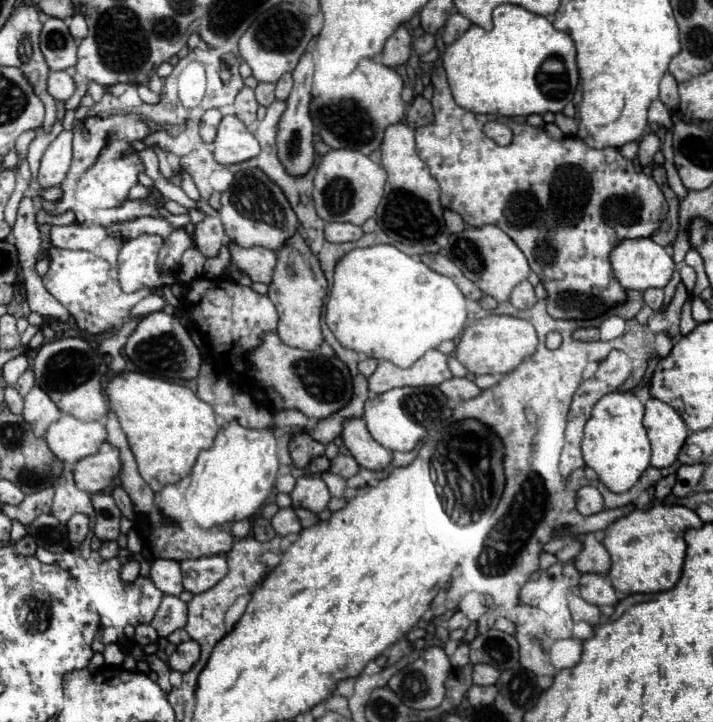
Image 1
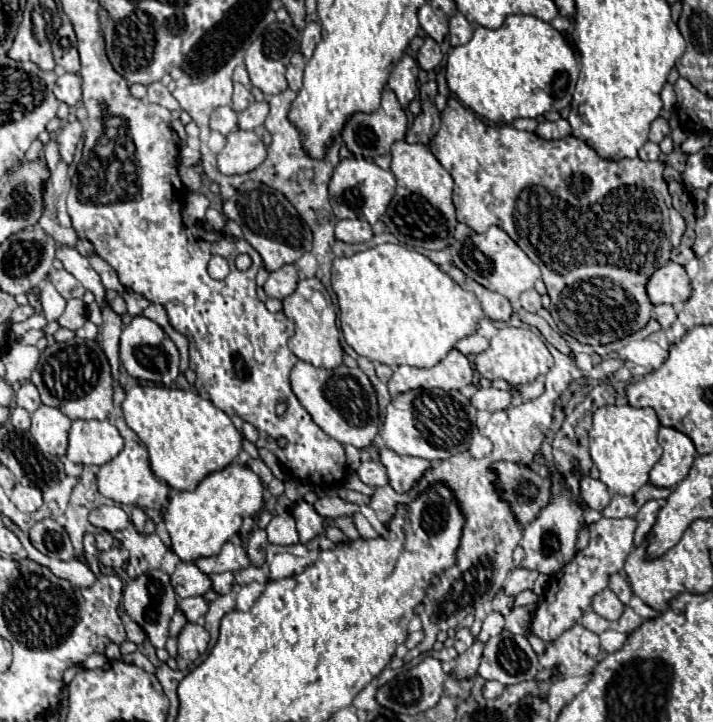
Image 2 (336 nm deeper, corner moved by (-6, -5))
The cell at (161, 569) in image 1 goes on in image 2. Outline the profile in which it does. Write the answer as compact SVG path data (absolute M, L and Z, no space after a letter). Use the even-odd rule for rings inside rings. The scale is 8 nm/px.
M181 561L175 573L171 575L171 585L175 593L183 599L183 597L195 597L207 593L211 589L211 579L203 571L199 571L193 563Z

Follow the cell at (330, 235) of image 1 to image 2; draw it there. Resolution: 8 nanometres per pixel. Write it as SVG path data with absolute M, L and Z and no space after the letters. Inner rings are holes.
M343 219L335 225L335 237L343 243L367 243L371 241L371 225L363 219Z

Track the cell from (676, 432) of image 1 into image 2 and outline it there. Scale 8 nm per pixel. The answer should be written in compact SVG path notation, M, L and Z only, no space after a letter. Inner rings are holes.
M663 425L659 427L659 445L663 455L651 469L649 481L655 487L673 487L689 473L695 459L695 445L685 433Z

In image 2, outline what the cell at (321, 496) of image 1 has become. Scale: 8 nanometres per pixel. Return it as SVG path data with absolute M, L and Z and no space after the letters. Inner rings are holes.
M299 501L293 507L293 517L297 521L297 531L299 531L299 541L301 543L307 543L313 537L323 533L323 517L307 501Z

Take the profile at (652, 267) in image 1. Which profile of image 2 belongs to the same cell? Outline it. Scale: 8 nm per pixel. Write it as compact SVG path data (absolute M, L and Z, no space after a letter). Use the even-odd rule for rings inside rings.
M673 261L657 269L647 283L647 295L653 305L659 305L659 303L681 305L689 299L689 293L691 293L689 277L685 269Z

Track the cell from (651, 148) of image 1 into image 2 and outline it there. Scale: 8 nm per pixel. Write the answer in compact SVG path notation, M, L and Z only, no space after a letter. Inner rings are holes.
M657 117L651 125L651 133L649 133L649 141L653 143L661 143L665 137L669 135L669 125L663 117Z

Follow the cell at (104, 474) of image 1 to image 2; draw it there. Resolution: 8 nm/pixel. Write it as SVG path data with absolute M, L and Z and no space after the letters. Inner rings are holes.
M119 417L115 421L121 437L125 439L125 447L123 451L111 459L107 465L103 465L97 473L97 485L99 485L99 493L107 499L113 499L115 503L121 505L129 505L129 507L141 507L141 509L161 509L163 503L167 501L167 493L169 487L161 481L157 481L157 477L153 475L151 467L149 467L149 455L145 447L139 447L139 437L125 425L125 419Z

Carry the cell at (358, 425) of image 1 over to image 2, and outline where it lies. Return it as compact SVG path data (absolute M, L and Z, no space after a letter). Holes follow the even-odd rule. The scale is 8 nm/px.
M387 447L379 449L379 461L387 469L389 485L399 493L409 491L417 483L417 479L429 469L429 461L419 457L401 457Z

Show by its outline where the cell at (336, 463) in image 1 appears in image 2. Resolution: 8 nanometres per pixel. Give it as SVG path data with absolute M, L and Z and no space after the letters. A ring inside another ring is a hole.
M365 461L365 463L361 463L359 469L357 469L357 475L369 487L383 487L385 483L389 483L385 467L381 463L377 463L377 461Z

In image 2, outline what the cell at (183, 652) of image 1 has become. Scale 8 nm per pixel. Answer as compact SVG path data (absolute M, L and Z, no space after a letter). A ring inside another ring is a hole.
M187 623L183 631L179 633L179 655L177 655L177 665L179 669L187 669L193 665L209 645L209 633L197 625L197 623Z

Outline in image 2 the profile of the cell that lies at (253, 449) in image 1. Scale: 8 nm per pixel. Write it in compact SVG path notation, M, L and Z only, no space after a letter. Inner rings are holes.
M229 463L227 467L209 473L195 491L179 491L165 511L165 525L171 535L171 549L181 561L217 555L221 545L229 541L241 527L243 517L255 517L263 507L263 483L247 465Z

